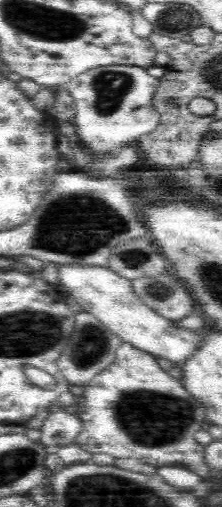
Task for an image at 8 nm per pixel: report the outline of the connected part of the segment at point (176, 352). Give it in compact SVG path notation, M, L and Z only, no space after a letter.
M72 264L58 266L58 281L60 287L73 297L82 307L82 311L92 314L108 330L119 336L123 342L136 348L148 351L156 357L167 358L170 361L186 362L200 349L206 331L180 329L174 325L174 320L166 319L152 311L146 303L142 303L133 290L129 279L118 275L109 267Z

